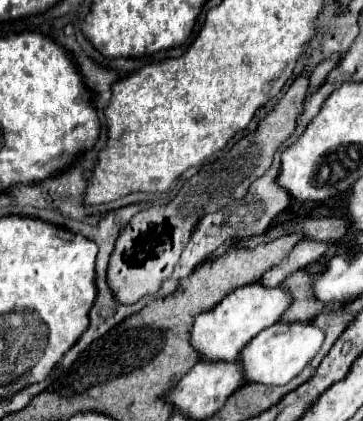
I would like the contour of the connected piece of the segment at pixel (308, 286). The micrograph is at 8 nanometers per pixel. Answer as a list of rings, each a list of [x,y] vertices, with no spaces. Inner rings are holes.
[[[296,271],[292,273],[284,287],[288,287],[288,291],[292,291],[292,307],[286,311],[286,315],[280,321],[310,321],[316,315],[326,311],[326,305],[322,301],[316,299],[314,295],[314,277],[308,275],[306,271]]]

